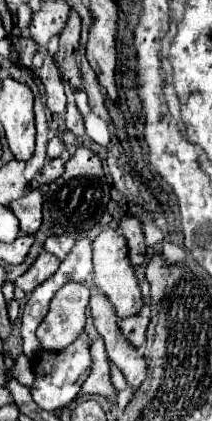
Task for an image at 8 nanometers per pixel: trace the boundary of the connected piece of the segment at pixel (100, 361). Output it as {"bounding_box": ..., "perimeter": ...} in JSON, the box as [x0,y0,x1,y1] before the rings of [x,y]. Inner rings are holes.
{"bounding_box":[81,339,117,405],"perimeter":[[[103,339],[93,341],[91,345],[91,373],[87,381],[81,387],[81,395],[103,395],[111,405],[117,403],[117,391],[111,383],[111,371],[109,371],[109,357],[105,353],[105,343]]]}

